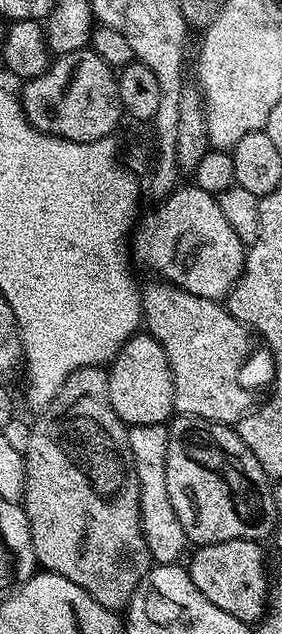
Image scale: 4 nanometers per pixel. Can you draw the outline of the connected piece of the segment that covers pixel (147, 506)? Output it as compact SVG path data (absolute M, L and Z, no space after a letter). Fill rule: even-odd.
M165 423L128 426L130 452L134 468L138 472L140 485L140 523L144 529L146 548L153 563L176 564L181 561L180 553L186 547L182 520L170 504L170 492L166 492L166 448L168 447L168 426Z

